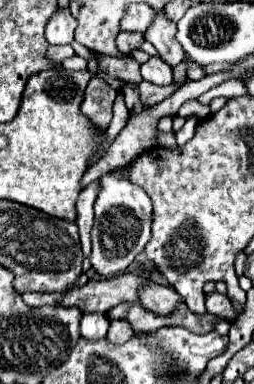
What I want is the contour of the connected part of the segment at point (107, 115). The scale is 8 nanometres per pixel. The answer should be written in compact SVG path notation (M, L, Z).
M93 78L85 90L85 100L81 104L81 112L89 118L89 122L99 130L105 132L113 118L113 102L117 92L101 78Z

